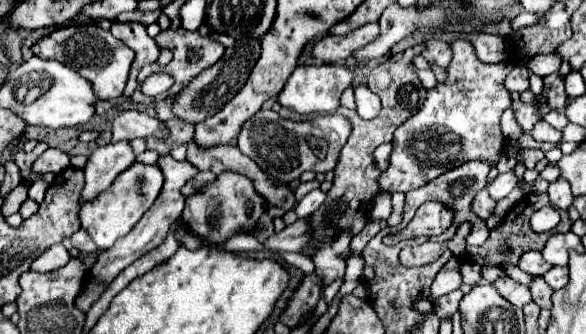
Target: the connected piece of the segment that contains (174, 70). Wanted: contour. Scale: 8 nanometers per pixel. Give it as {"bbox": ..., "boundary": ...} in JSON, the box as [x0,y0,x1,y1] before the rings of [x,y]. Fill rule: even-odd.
{"bbox":[139,28,225,98],"boundary":[[[179,28],[179,30],[163,30],[155,40],[157,40],[159,46],[165,46],[165,48],[169,48],[169,50],[173,52],[173,60],[171,60],[167,66],[163,66],[163,68],[159,68],[159,66],[155,66],[155,64],[145,66],[145,68],[139,72],[139,84],[143,84],[145,78],[147,78],[149,74],[155,74],[155,72],[163,72],[163,74],[173,76],[175,84],[163,94],[163,98],[173,98],[173,96],[175,96],[179,90],[183,90],[199,72],[203,72],[207,66],[215,64],[215,62],[225,54],[225,48],[223,48],[219,42],[215,42],[215,40],[211,40],[211,38],[203,38],[199,32],[189,32],[189,30],[183,30],[183,28]]]}

